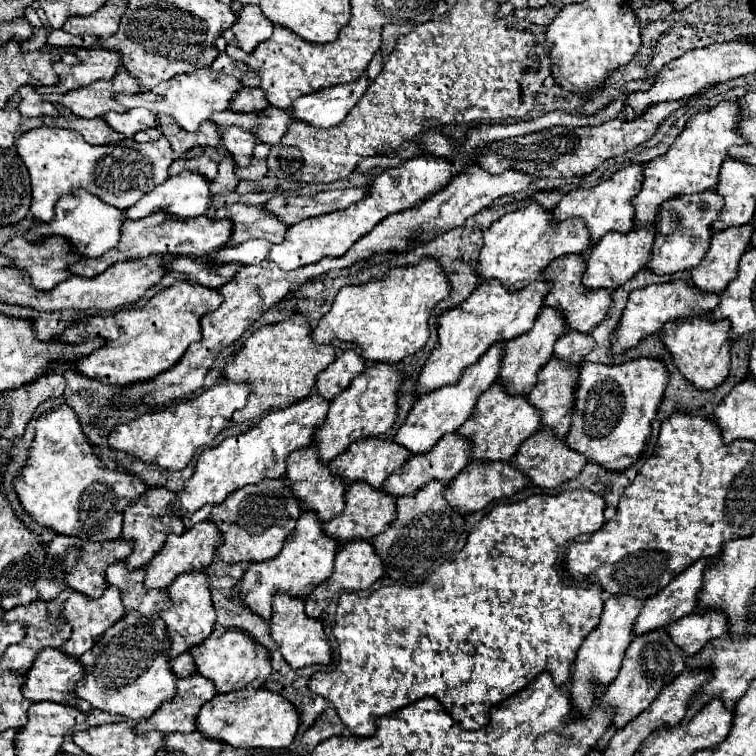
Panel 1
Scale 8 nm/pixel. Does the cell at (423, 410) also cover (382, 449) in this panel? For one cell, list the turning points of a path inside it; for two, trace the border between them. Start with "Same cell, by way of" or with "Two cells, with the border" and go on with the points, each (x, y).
Two cells, with the border (393, 439), (397, 441), (398, 444), (404, 446), (404, 448), (410, 450), (410, 452), (413, 452), (413, 454)

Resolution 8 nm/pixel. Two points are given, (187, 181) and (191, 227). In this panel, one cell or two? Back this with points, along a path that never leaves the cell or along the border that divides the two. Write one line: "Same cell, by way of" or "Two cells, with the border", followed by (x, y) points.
Two cells, with the border (127, 219), (139, 220), (161, 211), (183, 219), (210, 214)

